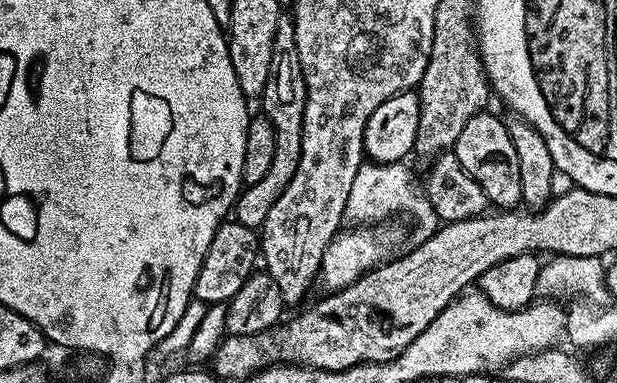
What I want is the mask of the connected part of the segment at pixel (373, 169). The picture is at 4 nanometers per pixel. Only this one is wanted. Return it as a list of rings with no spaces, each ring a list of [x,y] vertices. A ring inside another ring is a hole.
[[[364,161],[357,168],[357,177],[353,179],[353,188],[349,192],[349,200],[345,200],[344,219],[355,226],[366,226],[368,224],[383,224],[394,219],[394,214],[404,210],[411,214],[415,221],[416,243],[424,242],[429,236],[433,236],[439,229],[441,223],[437,212],[429,204],[425,196],[419,198],[415,195],[415,186],[411,183],[411,170],[403,162],[372,162]]]

